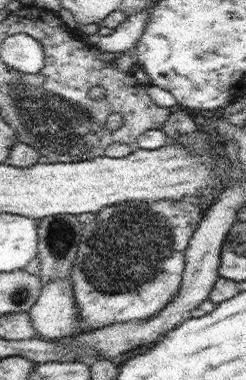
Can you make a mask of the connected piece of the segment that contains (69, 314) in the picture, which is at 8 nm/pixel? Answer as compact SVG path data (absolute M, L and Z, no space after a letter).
M56 278L42 286L38 300L29 310L37 336L58 340L83 328L71 278Z

